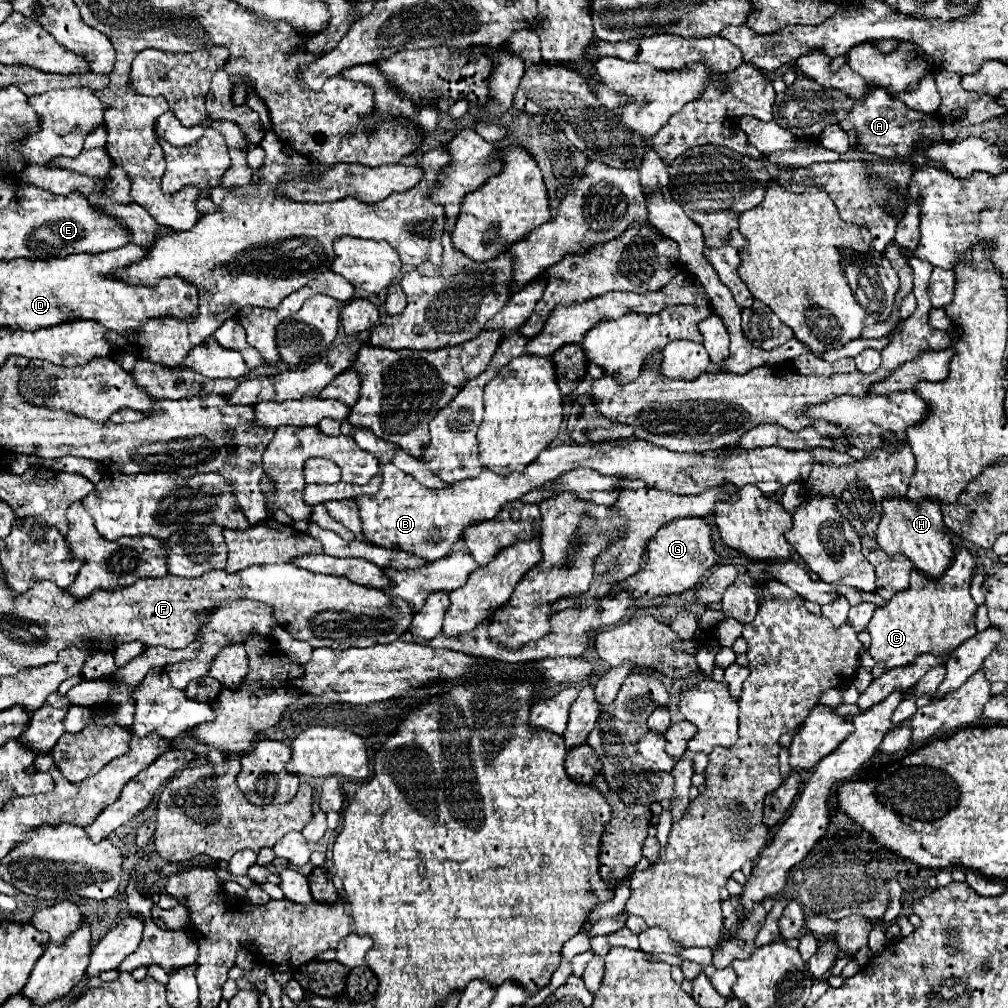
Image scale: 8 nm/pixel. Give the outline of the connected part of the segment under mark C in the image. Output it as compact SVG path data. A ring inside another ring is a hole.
M954 546L952 564L940 578L924 576L920 570L910 572L910 586L904 592L896 592L886 606L876 608L868 630L872 644L868 652L876 662L884 662L888 668L906 666L922 652L950 654L956 646L976 634L974 620L978 604L970 596L970 584L976 574L976 556L966 546Z

